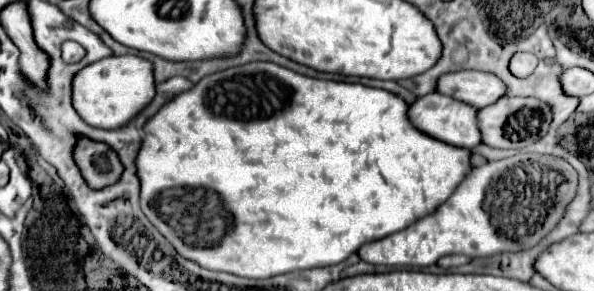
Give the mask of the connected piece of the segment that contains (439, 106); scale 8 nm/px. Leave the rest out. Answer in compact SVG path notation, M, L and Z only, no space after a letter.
M441 93L423 95L411 105L409 117L411 117L413 125L417 125L419 131L423 131L431 137L437 137L439 141L445 141L449 145L471 149L481 143L481 131L477 129L477 109L463 103L463 101L457 101L453 97L447 97Z

